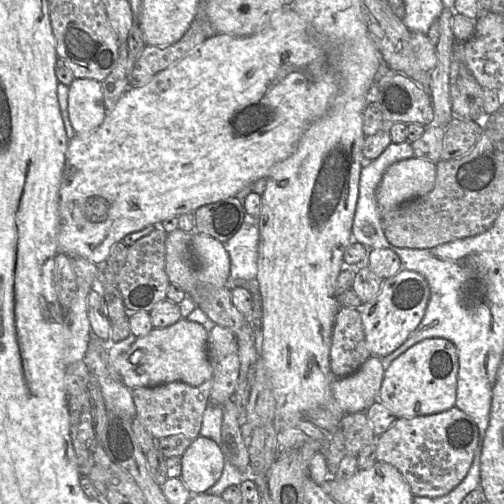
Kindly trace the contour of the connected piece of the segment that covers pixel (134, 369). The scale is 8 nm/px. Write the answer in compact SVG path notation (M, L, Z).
M181 318L171 326L153 328L147 335L138 337L129 349L114 359L112 366L129 389L175 381L199 386L213 376L207 356L207 337L208 332L201 324Z

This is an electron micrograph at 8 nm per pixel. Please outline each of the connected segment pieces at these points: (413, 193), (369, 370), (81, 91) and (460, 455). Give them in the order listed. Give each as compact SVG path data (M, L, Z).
M412 157L392 164L384 173L376 198L380 212L428 194L436 180L436 163Z
M371 356L353 374L332 380L332 398L342 412L366 412L378 400L386 366L383 359Z
M75 78L68 87L71 125L77 135L91 133L106 117L101 82L90 78Z
M453 407L433 415L414 418L398 418L381 436L376 438L376 457L378 462L394 466L407 481L414 496L440 497L458 486L469 472L479 442L479 430L474 420Z

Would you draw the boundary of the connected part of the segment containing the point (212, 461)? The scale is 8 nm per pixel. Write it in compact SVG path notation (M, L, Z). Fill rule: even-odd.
M199 435L181 456L181 480L192 494L206 493L220 478L225 458L218 444Z

